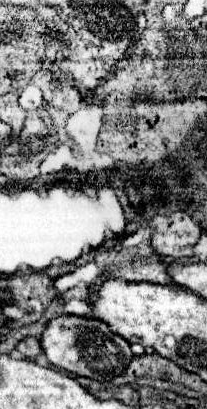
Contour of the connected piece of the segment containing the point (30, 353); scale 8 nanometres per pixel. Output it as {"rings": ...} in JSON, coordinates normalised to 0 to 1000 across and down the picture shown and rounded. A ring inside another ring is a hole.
{"rings":[[[121,824],[92,844],[82,844],[82,858],[130,873],[130,878],[169,878],[188,863],[198,863],[198,844],[169,824]]]}

